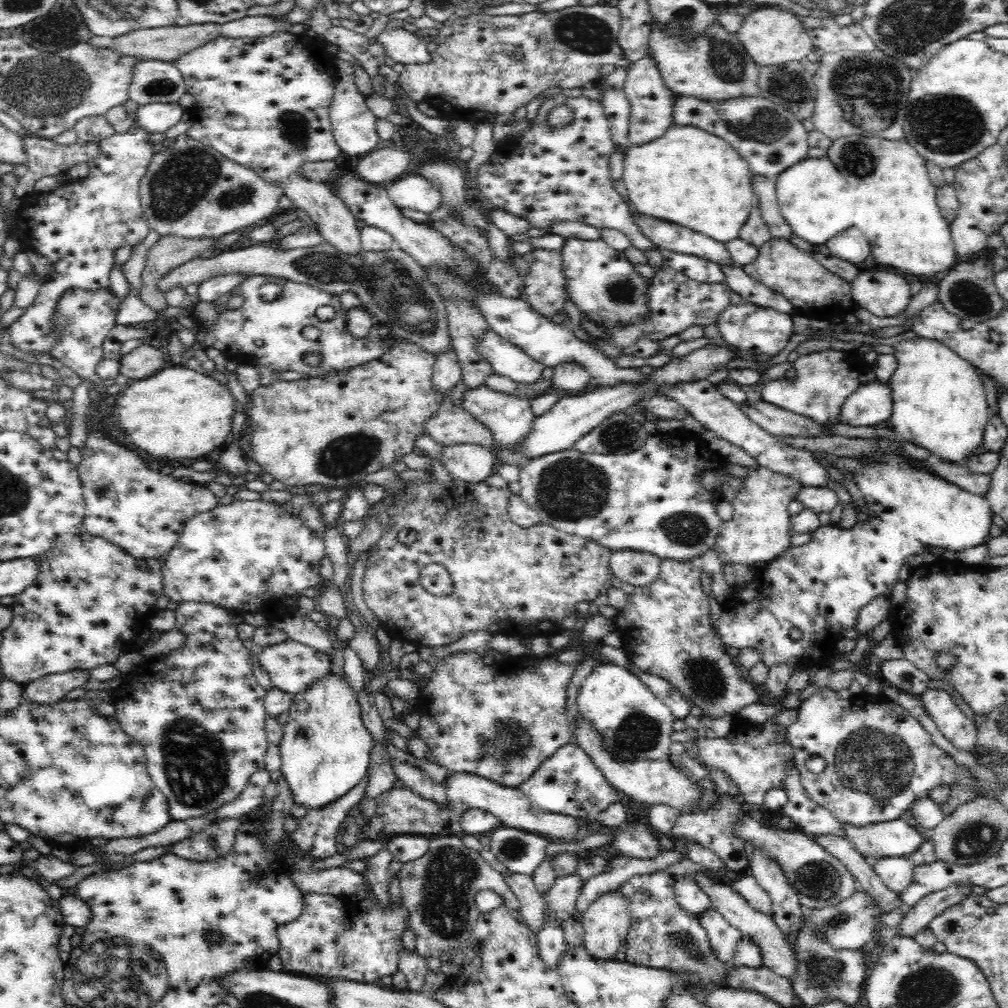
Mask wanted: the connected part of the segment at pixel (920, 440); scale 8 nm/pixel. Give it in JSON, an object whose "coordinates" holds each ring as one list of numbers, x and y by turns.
{"coordinates":[[924,337,898,342,893,348,897,367,887,382,893,404,888,421,893,429,908,442,930,451,945,462,958,464,967,457,972,458,976,448,983,444,985,426,991,415,977,368,946,345]]}

